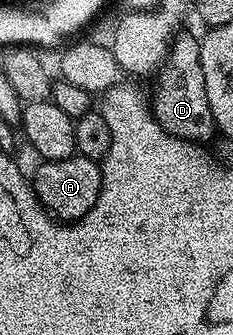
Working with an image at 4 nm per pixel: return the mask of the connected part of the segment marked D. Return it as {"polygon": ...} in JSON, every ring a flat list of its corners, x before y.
{"polygon":[[179,31,170,41,170,52,166,61,156,73,158,81,154,84,152,111,159,126,170,136,178,140,206,142,210,135,215,135,212,110,208,106,208,90,204,86,204,70,200,62,202,45,199,37,190,32]]}

